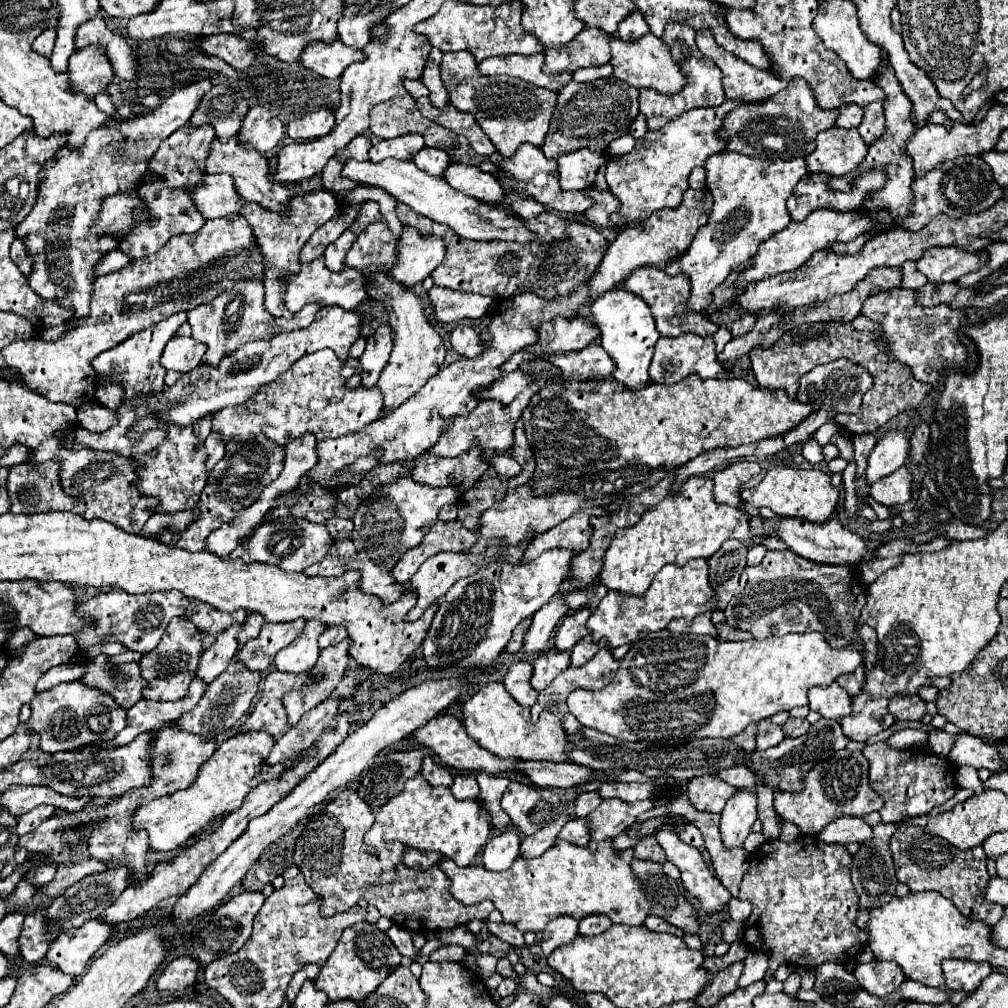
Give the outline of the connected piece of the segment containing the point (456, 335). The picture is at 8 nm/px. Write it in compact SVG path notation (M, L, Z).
M456 326L450 332L450 344L460 356L468 356L468 358L474 358L484 348L482 340L470 326Z

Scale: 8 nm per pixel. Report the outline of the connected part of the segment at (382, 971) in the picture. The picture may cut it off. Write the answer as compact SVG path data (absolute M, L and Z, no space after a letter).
M358 922L356 926L344 930L336 950L328 956L328 960L320 968L314 986L322 990L332 1002L346 998L362 1002L366 994L374 992L378 984L390 974L390 970L394 970L400 964L400 960L402 956L396 950L396 946L392 946L392 940L386 936L386 932L378 930L370 922Z

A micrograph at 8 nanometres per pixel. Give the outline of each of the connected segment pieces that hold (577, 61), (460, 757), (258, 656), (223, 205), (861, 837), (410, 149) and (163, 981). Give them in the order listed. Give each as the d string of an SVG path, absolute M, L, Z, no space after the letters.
M590 26L584 28L572 42L560 50L546 52L546 72L574 72L586 66L600 66L610 60L610 38L604 30Z
M436 716L432 718L426 726L422 726L420 730L416 730L412 734L412 738L422 744L422 746L428 746L434 750L434 754L440 756L440 760L456 770L482 770L486 774L498 774L498 772L506 772L506 770L514 770L516 768L516 758L498 758L496 754L490 754L488 750L484 750L478 742L474 742L472 738L466 736L464 732L464 726L458 718L454 716Z
M298 618L292 622L284 622L284 624L264 624L258 638L248 640L248 644L244 644L238 650L238 658L240 662L246 664L248 670L256 670L256 672L264 672L272 666L274 656L278 650L282 650L284 646L288 646L294 638L298 638L304 630L306 620Z
M204 174L204 182L192 190L192 200L204 218L234 214L244 204L228 174Z
M836 818L816 834L822 842L828 844L848 844L848 842L864 842L872 838L872 828L862 818Z
M404 134L390 140L380 140L370 148L370 160L382 162L386 158L398 158L398 160L410 160L412 154L420 152L424 148L424 138L420 134Z
M180 956L180 958L172 960L164 968L160 978L156 980L158 990L178 992L178 990L184 990L184 988L192 986L194 980L196 980L198 968L200 968L200 962L196 962L192 956Z

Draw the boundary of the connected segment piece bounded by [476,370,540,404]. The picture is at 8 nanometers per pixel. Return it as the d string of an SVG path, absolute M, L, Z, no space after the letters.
M514 370L514 372L506 372L506 374L502 374L502 378L498 378L492 386L480 390L476 396L478 396L480 400L494 398L494 400L498 400L498 402L502 402L502 404L508 404L516 394L520 394L520 392L526 388L528 382L532 382L532 378L538 378L538 376L540 376L540 374L528 376L528 374L516 372L516 370Z

